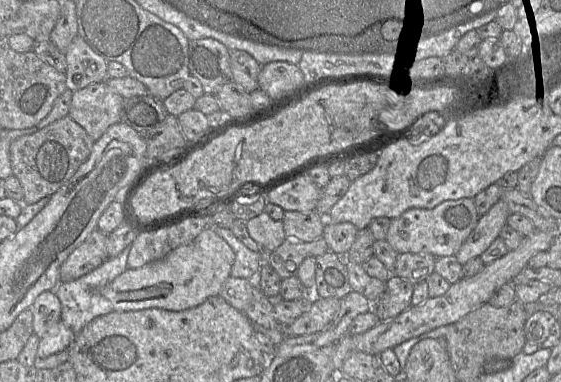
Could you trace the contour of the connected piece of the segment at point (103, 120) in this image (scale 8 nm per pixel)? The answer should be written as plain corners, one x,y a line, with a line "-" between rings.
105,81
92,83
73,93
68,116
96,141
109,126
120,122
123,99

